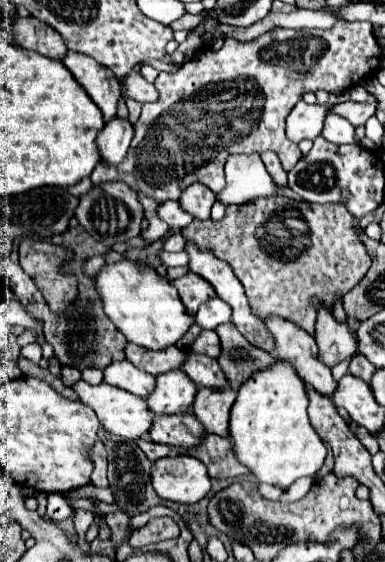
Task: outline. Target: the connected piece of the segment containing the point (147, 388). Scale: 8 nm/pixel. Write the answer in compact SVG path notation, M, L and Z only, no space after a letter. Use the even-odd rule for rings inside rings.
M127 359L113 361L103 369L103 381L115 387L121 387L125 391L131 391L133 395L147 397L155 387L155 377L137 369Z

